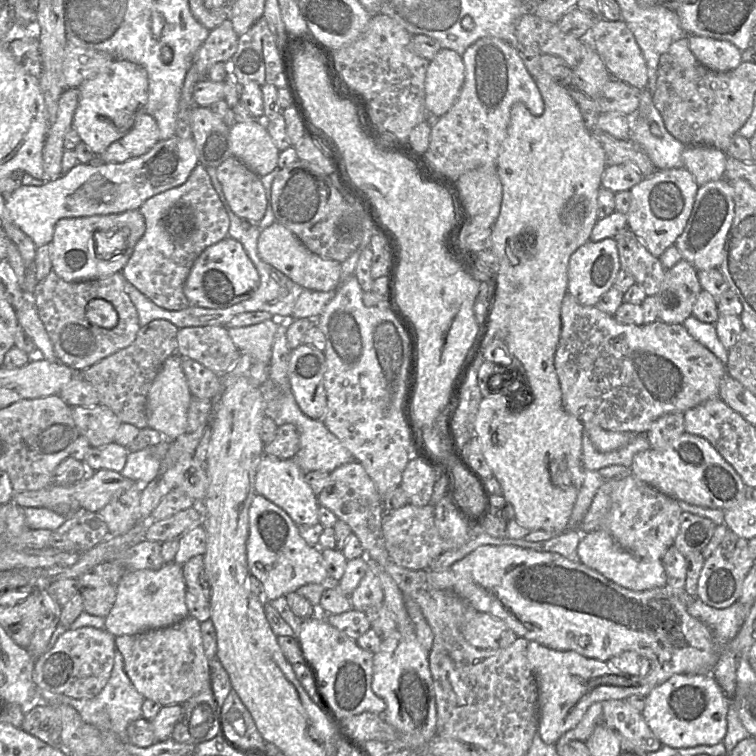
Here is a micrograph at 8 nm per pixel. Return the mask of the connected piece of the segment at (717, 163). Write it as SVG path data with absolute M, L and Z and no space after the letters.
M687 145L682 153L683 167L702 186L724 178L727 154L706 145Z

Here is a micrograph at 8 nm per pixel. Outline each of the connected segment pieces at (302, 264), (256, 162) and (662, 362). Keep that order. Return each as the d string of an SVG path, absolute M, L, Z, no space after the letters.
M278 222L261 231L257 248L263 261L281 271L304 289L327 292L336 290L341 284L340 262L322 258L311 252L288 228Z
M264 120L235 123L230 129L229 145L232 156L259 177L269 174L278 166L280 151Z
M566 293L561 304L561 333L554 357L554 366L559 379L564 409L574 415L585 427L599 426L613 432L647 433L652 423L663 415L685 413L703 402L719 397L720 382L727 374L724 365L711 351L695 340L682 324L668 324L663 321L642 325L622 324L614 316L599 310L596 306L580 304L571 294Z

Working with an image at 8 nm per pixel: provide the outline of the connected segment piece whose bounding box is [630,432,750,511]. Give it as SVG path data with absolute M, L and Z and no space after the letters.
M684 432L666 450L648 449L637 453L630 473L677 501L727 511L750 495L735 469L704 438Z

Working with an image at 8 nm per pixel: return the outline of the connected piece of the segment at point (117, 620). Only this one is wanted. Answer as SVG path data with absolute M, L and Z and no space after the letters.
M175 561L158 570L126 570L116 585L116 599L105 617L105 629L116 637L174 625L189 615L185 594L182 566Z

